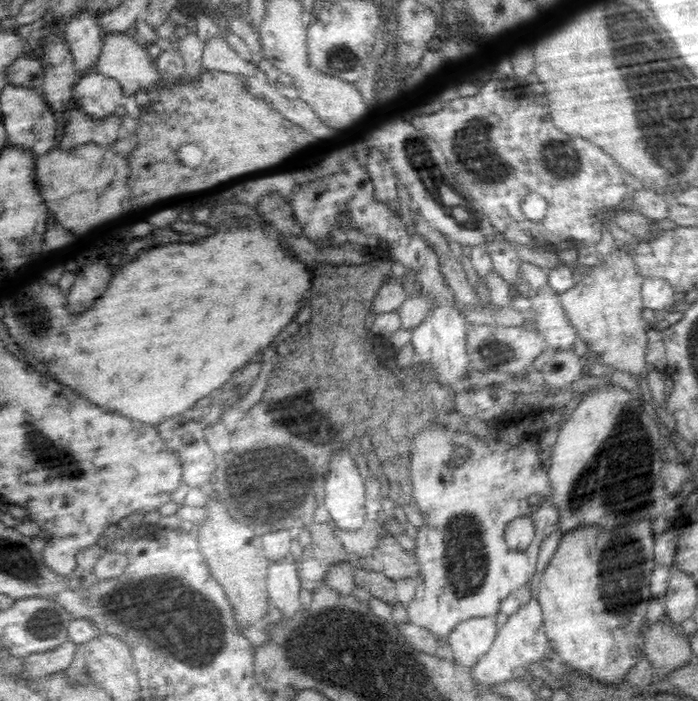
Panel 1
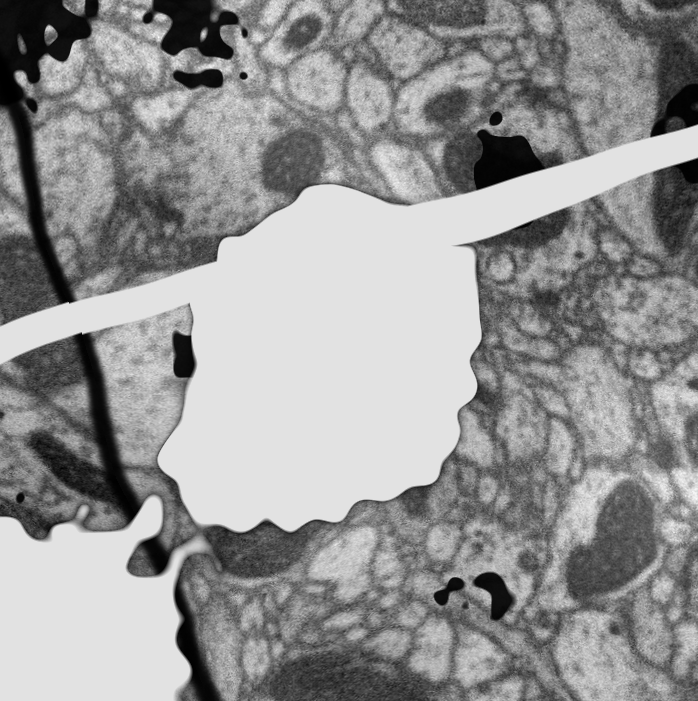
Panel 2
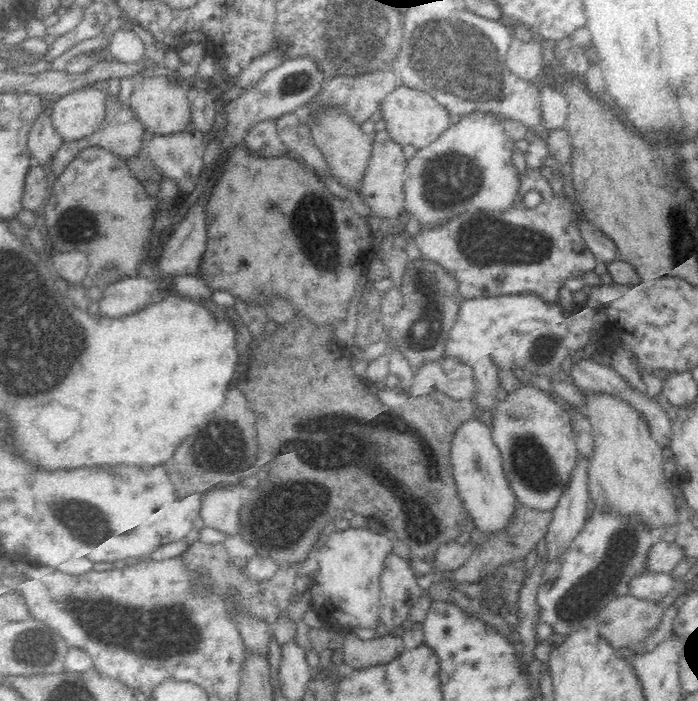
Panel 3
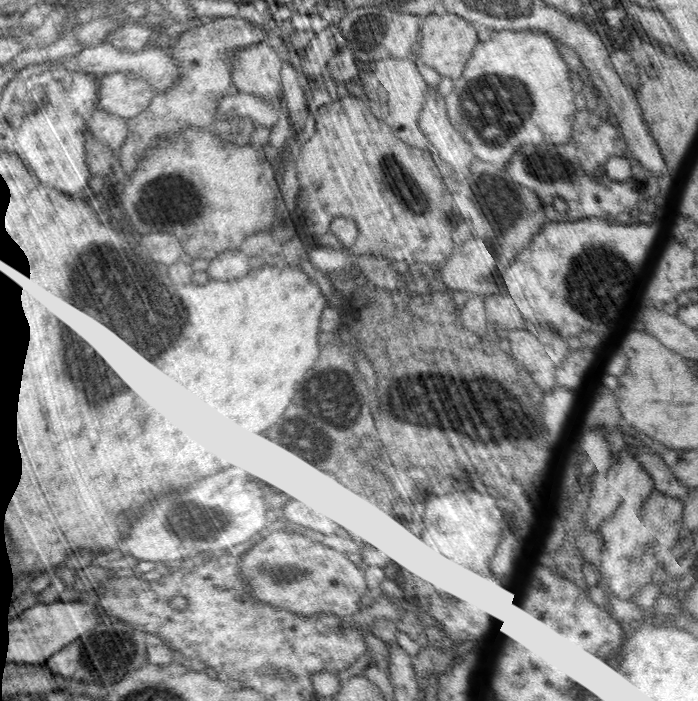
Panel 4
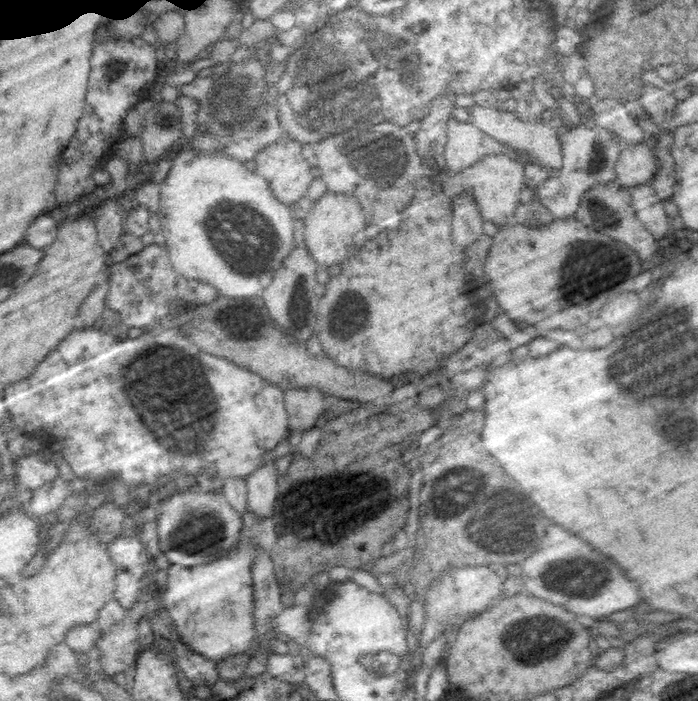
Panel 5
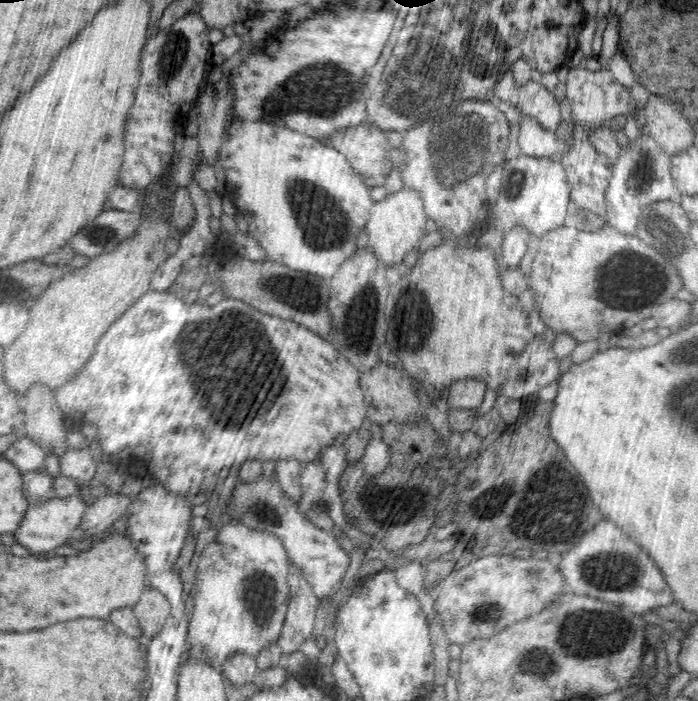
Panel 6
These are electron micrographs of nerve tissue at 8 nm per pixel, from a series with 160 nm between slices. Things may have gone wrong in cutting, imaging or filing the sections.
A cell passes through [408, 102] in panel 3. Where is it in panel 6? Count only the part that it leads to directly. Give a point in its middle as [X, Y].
[365, 147]

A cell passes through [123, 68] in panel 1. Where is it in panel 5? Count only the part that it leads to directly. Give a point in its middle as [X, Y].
[495, 182]

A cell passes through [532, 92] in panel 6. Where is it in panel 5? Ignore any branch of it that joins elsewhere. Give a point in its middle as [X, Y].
[538, 139]

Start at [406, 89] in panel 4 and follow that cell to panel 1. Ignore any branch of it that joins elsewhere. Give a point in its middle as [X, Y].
[339, 105]

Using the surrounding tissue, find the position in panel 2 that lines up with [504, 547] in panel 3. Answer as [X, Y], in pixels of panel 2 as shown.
[505, 536]

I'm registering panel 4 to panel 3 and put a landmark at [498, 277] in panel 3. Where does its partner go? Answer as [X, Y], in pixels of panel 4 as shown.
[561, 200]

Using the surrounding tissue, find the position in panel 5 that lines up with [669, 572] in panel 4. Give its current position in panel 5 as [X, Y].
[119, 685]

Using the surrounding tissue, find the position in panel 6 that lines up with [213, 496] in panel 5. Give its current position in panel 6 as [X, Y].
[266, 455]

